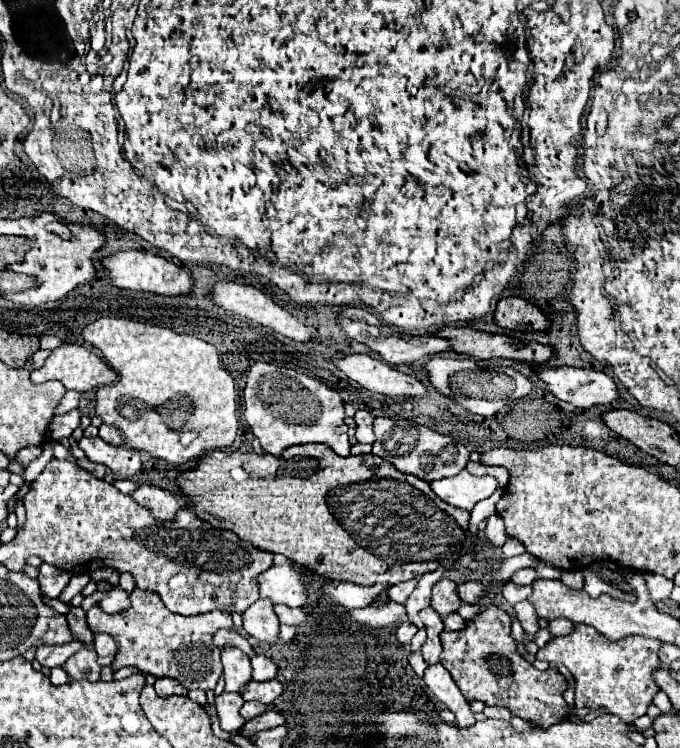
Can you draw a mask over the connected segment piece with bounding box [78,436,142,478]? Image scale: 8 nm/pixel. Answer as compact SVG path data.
M100 436L96 438L82 438L78 446L86 452L88 460L100 462L108 466L116 478L132 478L142 470L142 460L140 454L132 448L124 446L112 446L104 442Z

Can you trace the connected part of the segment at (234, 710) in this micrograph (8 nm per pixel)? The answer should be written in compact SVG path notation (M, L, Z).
M222 692L220 696L216 696L218 720L226 732L236 732L246 722L240 714L242 704L244 704L244 698L236 692Z

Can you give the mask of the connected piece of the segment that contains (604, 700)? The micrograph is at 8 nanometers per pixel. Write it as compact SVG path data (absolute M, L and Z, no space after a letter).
M574 624L574 630L566 636L552 636L544 648L538 650L538 660L560 662L564 664L576 680L574 706L590 706L590 710L604 706L610 714L620 716L624 722L632 724L638 716L644 716L652 704L654 694L658 692L656 682L652 680L652 670L660 666L658 650L662 642L628 636L618 642L604 640L592 626Z

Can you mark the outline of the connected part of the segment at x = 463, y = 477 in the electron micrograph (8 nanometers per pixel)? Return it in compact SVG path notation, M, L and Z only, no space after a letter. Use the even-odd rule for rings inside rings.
M464 468L452 478L432 480L430 488L444 502L462 510L472 510L478 500L488 498L498 488L498 482L494 476L474 476Z

